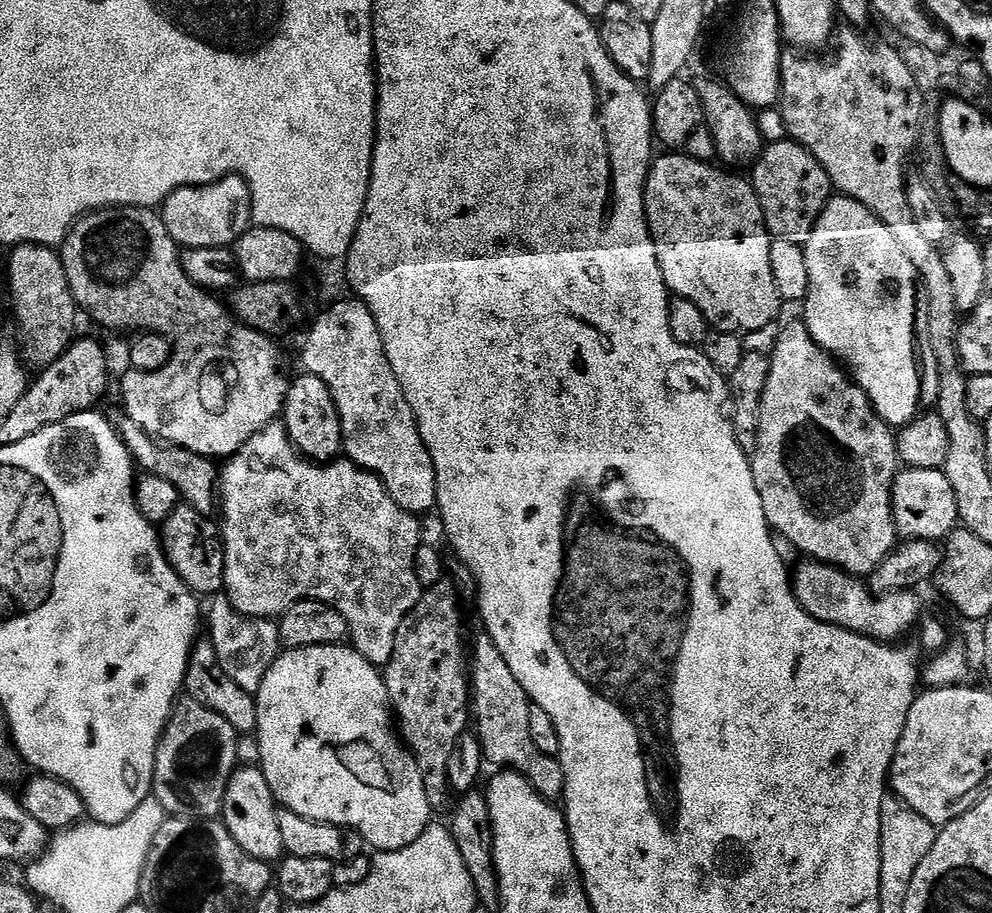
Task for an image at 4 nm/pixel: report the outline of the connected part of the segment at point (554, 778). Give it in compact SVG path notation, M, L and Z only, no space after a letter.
M486 630L470 644L470 704L474 732L480 737L485 761L491 767L493 764L496 770L517 772L545 800L559 801L566 786L564 767L557 757L542 754L542 750L534 746L534 738L530 738L530 714L534 705L526 690L522 690L522 682L514 678L514 670L510 670L506 658L502 658L502 650L494 646L494 638L490 638Z

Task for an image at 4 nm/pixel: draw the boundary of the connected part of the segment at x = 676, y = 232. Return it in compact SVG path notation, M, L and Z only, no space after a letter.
M687 154L664 155L668 156L657 155L649 167L648 180L644 184L644 209L648 215L648 228L652 232L652 245L656 248L658 266L662 270L664 285L668 287L669 293L673 297L694 302L694 306L698 306L698 310L702 310L702 314L706 314L709 329L717 332L747 334L754 330L762 330L762 326L777 323L776 315L780 312L782 301L774 286L774 270L770 270L770 246L773 237L768 235L768 227L764 224L764 211L760 205L760 199L756 196L755 188L745 177L743 180L740 176L731 176L733 174L731 171L725 170L715 163L703 164L701 160L695 160L694 157Z

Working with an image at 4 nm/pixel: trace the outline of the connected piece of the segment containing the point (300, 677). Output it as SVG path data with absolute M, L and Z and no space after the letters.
M347 643L331 644L330 646L310 646L309 648L290 648L281 651L270 666L260 689L255 692L258 722L254 733L260 741L262 758L260 771L264 773L266 782L270 782L270 790L283 807L294 814L302 814L302 818L310 818L314 822L336 824L340 828L353 828L365 842L365 845L381 852L399 852L401 848L410 846L427 830L434 816L434 809L426 798L426 786L422 782L422 774L416 765L416 757L408 751L394 727L394 713L390 707L388 691L384 685L383 675L377 665L369 662L361 652Z

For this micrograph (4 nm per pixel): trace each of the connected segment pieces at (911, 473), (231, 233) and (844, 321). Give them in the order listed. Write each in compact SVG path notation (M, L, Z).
M904 468L897 471L892 487L892 513L896 519L897 533L909 540L947 541L950 533L958 527L960 519L958 502L954 498L950 478L946 478L944 471L938 468Z
M224 176L213 184L186 186L164 199L162 215L170 238L181 249L232 248L253 223L252 195L241 176Z
M837 195L829 199L828 205L824 208L824 213L818 218L810 238L802 245L806 254L806 270L810 274L810 286L808 296L802 301L804 316L802 323L808 327L808 333L818 342L818 346L824 349L829 356L835 358L850 373L856 385L872 399L872 408L885 420L893 429L899 430L919 415L920 407L920 381L922 374L914 374L912 366L912 292L922 292L920 275L918 270L914 270L914 262L902 254L902 249L898 246L898 241L894 239L894 234L886 230L884 223L879 220L866 206L862 206L856 200L850 200L847 196Z

